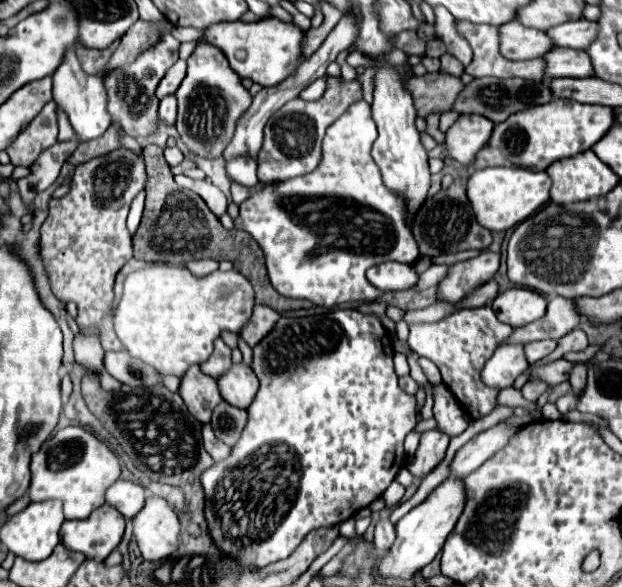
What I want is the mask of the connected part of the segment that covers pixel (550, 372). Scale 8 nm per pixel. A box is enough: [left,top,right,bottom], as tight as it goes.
[530,359,572,387]

